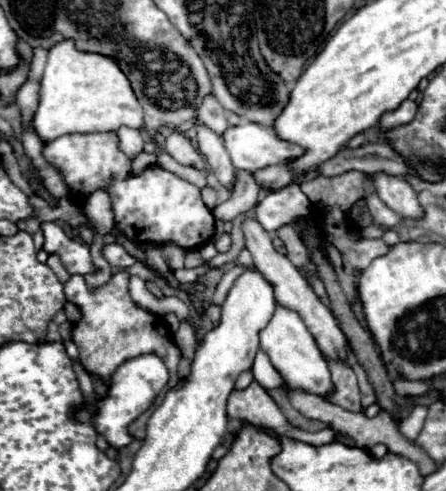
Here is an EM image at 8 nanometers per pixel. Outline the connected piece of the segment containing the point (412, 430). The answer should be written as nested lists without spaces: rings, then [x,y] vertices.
[[[415,407],[407,419],[395,419],[395,425],[397,425],[399,433],[405,439],[415,441],[417,435],[419,435],[419,431],[421,431],[421,427],[423,427],[425,415],[427,415],[427,407]]]

